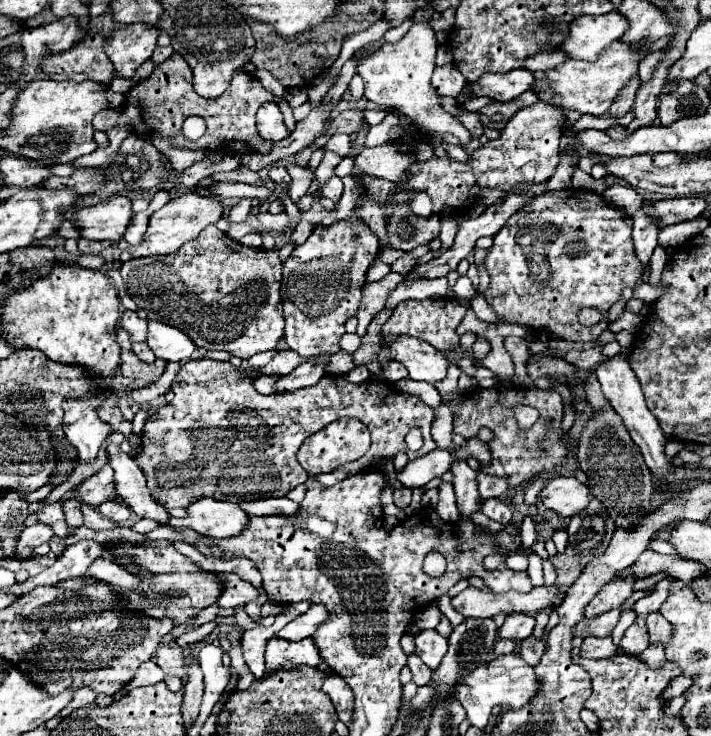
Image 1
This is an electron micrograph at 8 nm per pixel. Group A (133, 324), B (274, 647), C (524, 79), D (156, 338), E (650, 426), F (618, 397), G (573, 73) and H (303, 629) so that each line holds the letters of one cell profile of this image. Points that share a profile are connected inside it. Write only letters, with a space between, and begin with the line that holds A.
A
B
C
D
E F
G
H

